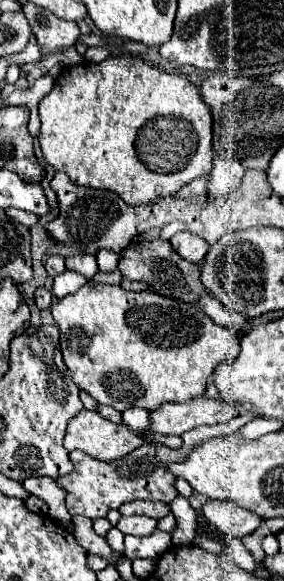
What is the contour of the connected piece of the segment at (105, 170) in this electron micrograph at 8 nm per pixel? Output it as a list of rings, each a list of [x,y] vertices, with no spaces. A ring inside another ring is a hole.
[[[110,55],[102,63],[82,61],[64,67],[54,89],[40,101],[40,147],[46,161],[64,171],[74,183],[118,193],[128,205],[154,203],[174,195],[202,175],[212,171],[212,117],[202,103],[198,87],[186,77],[164,73],[140,57]]]

